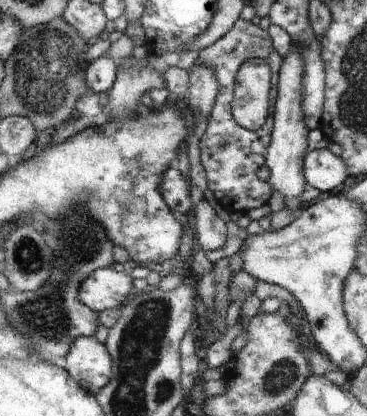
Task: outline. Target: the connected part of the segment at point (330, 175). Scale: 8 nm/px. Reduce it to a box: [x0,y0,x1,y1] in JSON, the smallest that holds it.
[302,148,347,193]

